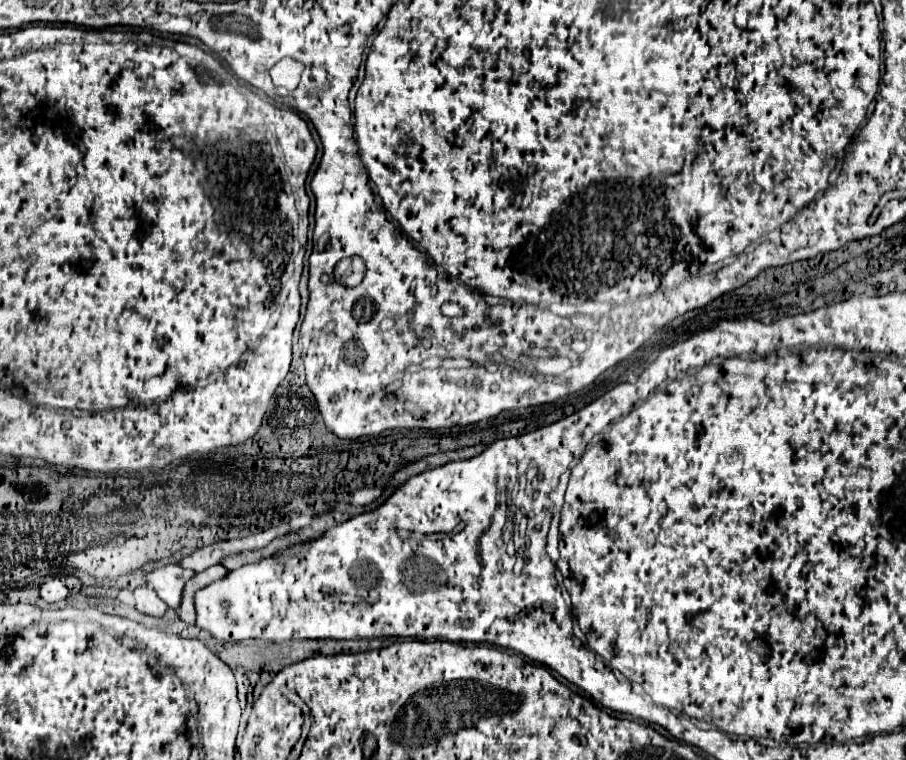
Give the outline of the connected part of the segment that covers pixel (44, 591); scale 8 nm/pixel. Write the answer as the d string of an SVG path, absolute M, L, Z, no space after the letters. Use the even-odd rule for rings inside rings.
M52 578L52 580L46 580L46 582L40 586L40 596L42 596L42 600L46 600L46 602L50 602L50 604L56 604L56 602L66 600L68 588L64 586L62 580Z

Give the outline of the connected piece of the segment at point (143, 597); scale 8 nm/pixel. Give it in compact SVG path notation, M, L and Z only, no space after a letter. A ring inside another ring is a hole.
M140 586L132 594L134 594L136 610L142 612L142 614L150 614L150 616L160 618L168 610L168 606L164 604L164 600L160 600L158 594L152 588L148 588L148 586Z

